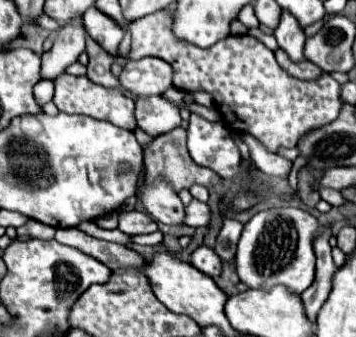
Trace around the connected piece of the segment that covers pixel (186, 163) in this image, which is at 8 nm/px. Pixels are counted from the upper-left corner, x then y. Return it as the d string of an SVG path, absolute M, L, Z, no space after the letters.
M175 128L173 132L167 132L167 136L151 140L147 144L147 160L143 160L143 166L149 180L155 180L155 176L167 176L177 192L191 188L193 184L209 186L221 180L211 170L199 168L191 160L183 128Z

